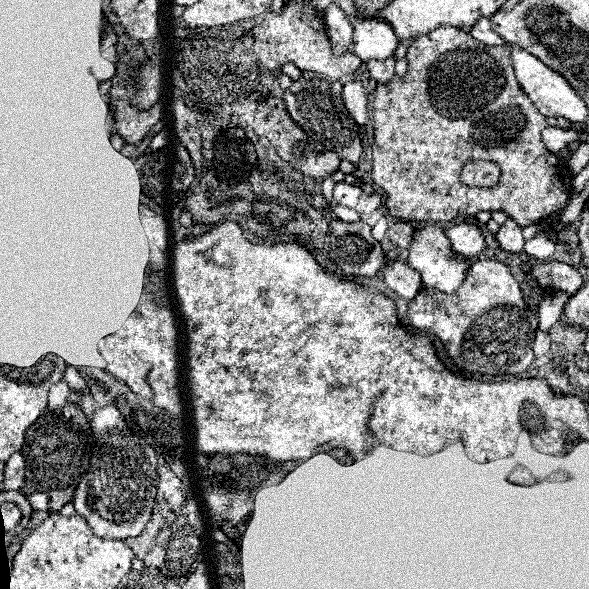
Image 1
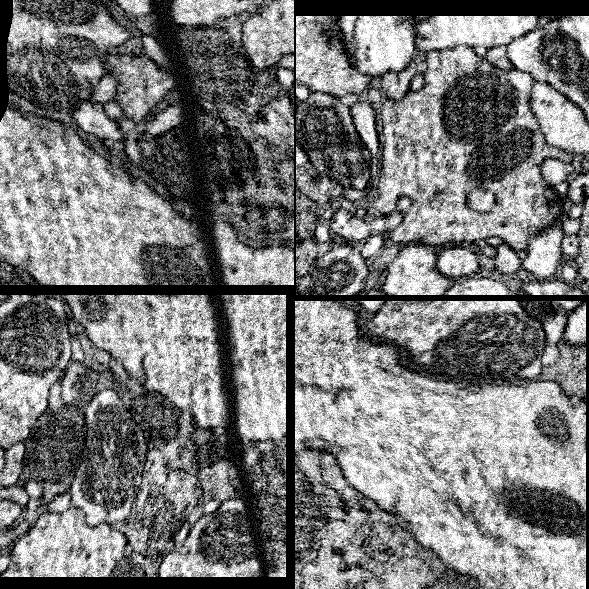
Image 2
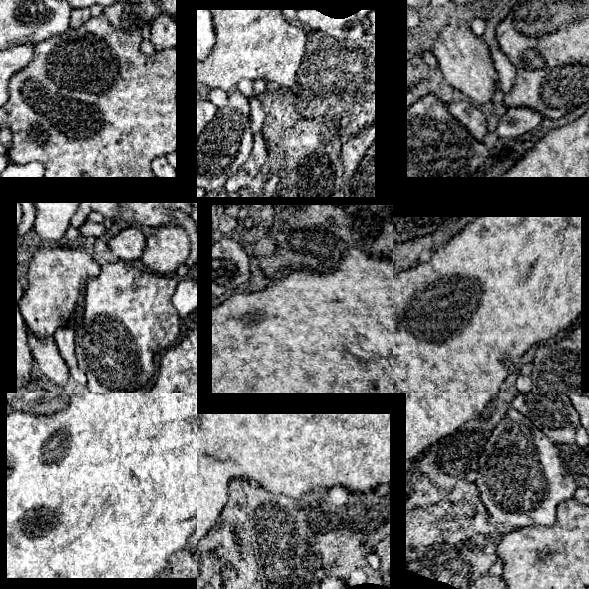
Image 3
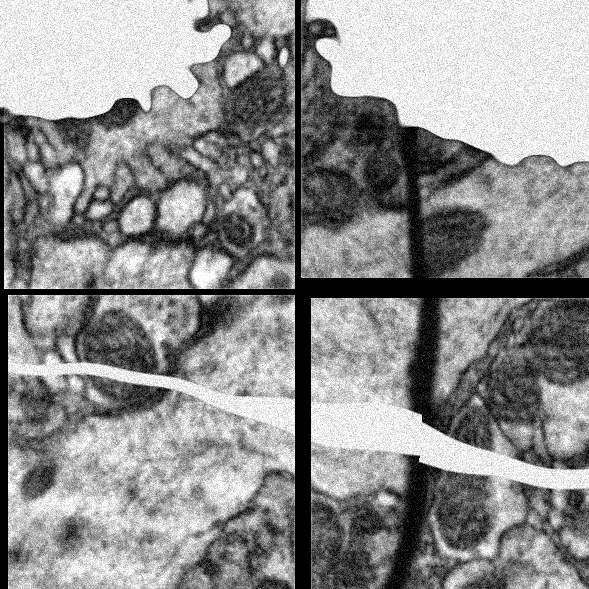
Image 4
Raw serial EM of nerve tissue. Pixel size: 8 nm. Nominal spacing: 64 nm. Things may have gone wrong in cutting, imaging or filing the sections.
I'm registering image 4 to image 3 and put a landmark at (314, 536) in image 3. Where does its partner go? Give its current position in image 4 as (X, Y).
(358, 534)

